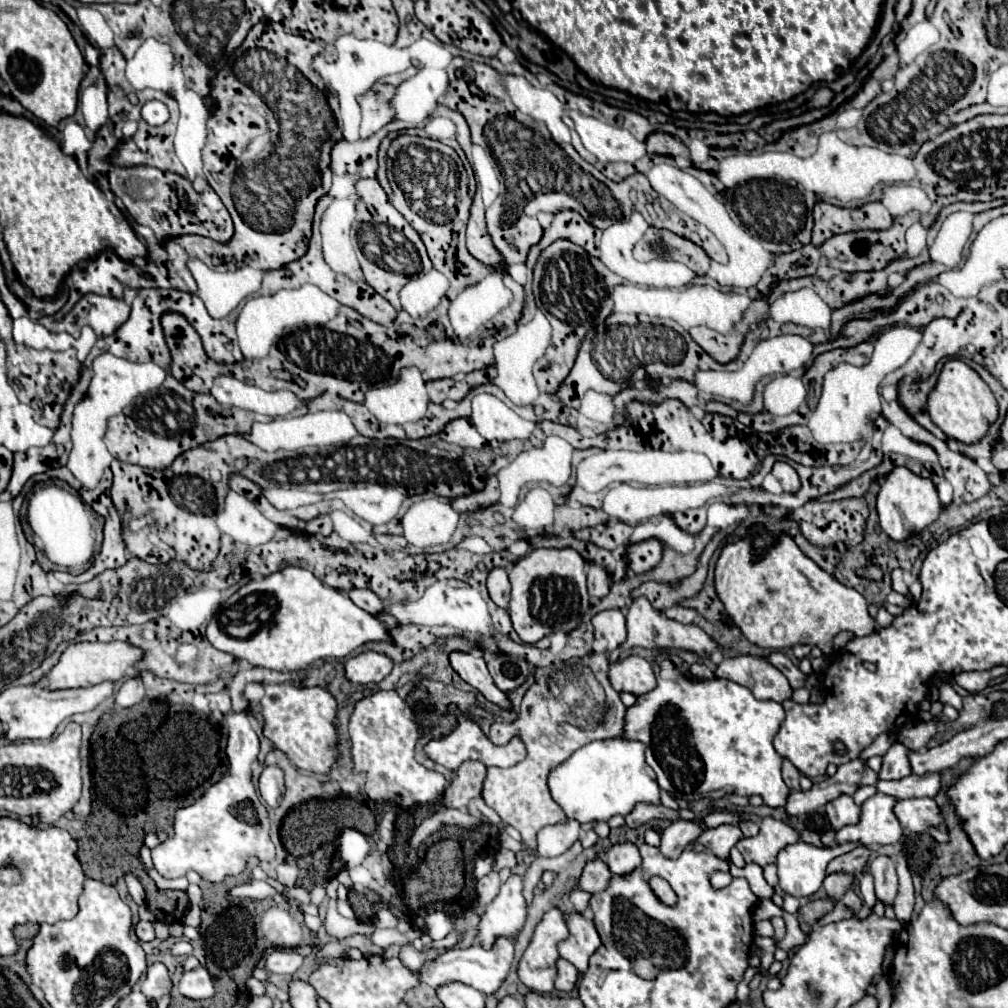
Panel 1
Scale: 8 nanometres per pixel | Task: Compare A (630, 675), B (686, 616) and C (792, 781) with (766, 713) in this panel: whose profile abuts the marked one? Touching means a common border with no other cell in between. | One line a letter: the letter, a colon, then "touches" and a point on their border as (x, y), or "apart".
A: touches (650, 690)
B: apart
C: touches (782, 776)

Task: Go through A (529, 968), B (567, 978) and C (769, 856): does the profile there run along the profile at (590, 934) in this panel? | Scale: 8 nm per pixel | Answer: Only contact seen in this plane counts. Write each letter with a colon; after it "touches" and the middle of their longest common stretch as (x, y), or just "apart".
A: touches (564, 938)
B: touches (571, 963)
C: apart

